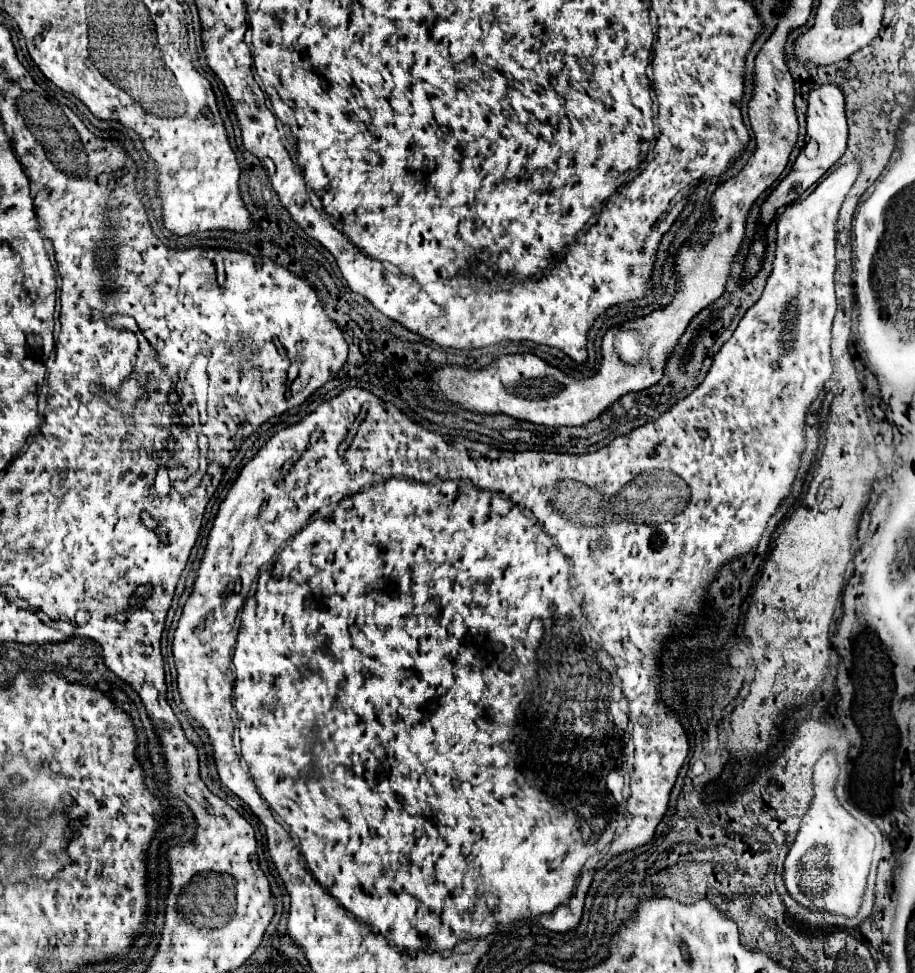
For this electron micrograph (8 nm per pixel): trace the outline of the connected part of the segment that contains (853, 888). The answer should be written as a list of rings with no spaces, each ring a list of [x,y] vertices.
[[[826,750],[814,764],[814,798],[802,818],[794,846],[784,862],[784,884],[788,892],[808,892],[812,910],[830,910],[854,916],[860,910],[866,876],[874,852],[874,834],[842,808],[834,794],[838,760],[834,750]]]

